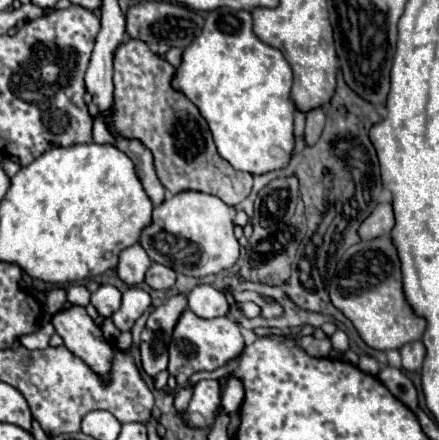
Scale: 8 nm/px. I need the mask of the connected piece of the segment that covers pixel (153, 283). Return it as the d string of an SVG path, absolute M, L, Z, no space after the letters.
M151 264L151 268L145 272L145 282L153 290L167 290L175 284L175 272L171 268L165 268L163 264Z

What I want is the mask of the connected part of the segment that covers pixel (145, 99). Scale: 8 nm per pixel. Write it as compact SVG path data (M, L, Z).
M137 38L121 42L113 52L113 126L121 136L137 138L153 152L157 176L171 194L197 190L221 198L227 206L237 206L249 196L253 176L235 170L217 154L205 118L181 90L173 88L173 78L175 66L159 58L147 42Z

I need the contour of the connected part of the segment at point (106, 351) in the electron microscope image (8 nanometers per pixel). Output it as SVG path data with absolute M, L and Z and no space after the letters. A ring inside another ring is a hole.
M71 304L69 308L61 308L53 318L55 332L63 338L65 346L75 354L81 356L93 372L107 378L113 360L113 348L101 336L101 330L95 326L93 318L85 312L83 306Z

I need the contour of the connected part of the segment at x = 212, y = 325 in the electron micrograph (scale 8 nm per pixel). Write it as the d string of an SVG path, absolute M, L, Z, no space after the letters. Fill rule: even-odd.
M185 310L181 320L177 322L177 328L173 330L173 340L169 344L169 374L175 376L177 386L175 386L175 410L177 412L185 412L193 394L193 386L189 386L189 378L195 372L201 370L217 370L221 366L225 366L229 360L235 360L245 348L243 336L239 332L239 324L229 320L229 318L199 318L197 314L193 314L191 310Z

